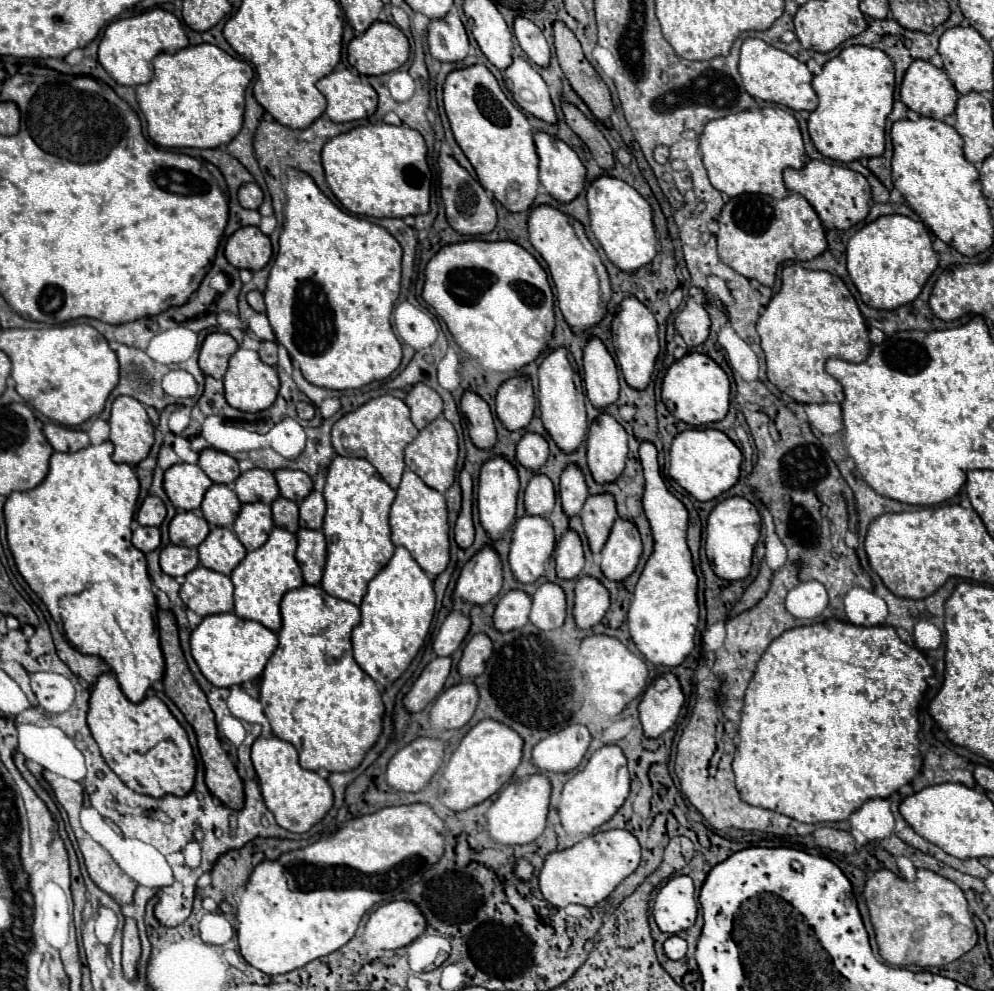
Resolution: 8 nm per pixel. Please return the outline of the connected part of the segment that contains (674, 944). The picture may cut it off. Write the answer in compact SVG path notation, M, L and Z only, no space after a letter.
M670 936L670 938L664 942L664 952L666 952L666 956L672 958L672 960L684 958L684 954L686 954L686 940L680 938L680 936Z

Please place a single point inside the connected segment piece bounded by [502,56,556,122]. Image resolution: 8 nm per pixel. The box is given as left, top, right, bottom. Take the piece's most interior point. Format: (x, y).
(528, 89)

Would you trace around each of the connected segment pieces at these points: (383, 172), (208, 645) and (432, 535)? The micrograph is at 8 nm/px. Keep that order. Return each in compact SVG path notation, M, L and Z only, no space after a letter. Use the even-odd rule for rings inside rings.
M368 124L352 128L322 148L322 166L332 194L352 214L374 218L428 214L430 172L426 164L426 144L422 136L408 126Z
M228 612L206 616L192 632L190 646L192 656L206 680L218 688L230 688L234 684L254 680L262 674L274 648L278 646L278 636L254 620L244 620L234 612Z
M406 470L396 490L396 500L390 510L390 528L392 528L392 542L396 546L404 546L418 566L430 576L440 576L448 562L450 562L450 526L448 526L448 510L446 500L440 492L426 486L414 472Z

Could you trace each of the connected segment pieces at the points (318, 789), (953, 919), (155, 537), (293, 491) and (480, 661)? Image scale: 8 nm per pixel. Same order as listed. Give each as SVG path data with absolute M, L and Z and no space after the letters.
M276 736L258 738L252 744L252 762L254 762L254 770L258 776L264 802L282 828L296 834L304 834L314 824L318 824L332 808L334 794L328 780L324 780L318 772L300 768L298 752L290 742L284 742Z
M888 868L876 870L866 880L864 898L878 952L890 966L944 966L964 956L978 942L978 932L962 890L932 870L918 868L914 880L906 880Z
M138 526L132 534L132 544L142 550L144 554L146 552L152 552L160 546L160 530L158 528L146 528L146 526Z
M282 470L274 472L274 476L280 486L280 494L296 504L300 504L312 492L312 478L300 470Z
M474 634L462 654L458 670L464 678L474 678L484 672L486 660L492 656L492 640L486 634Z

